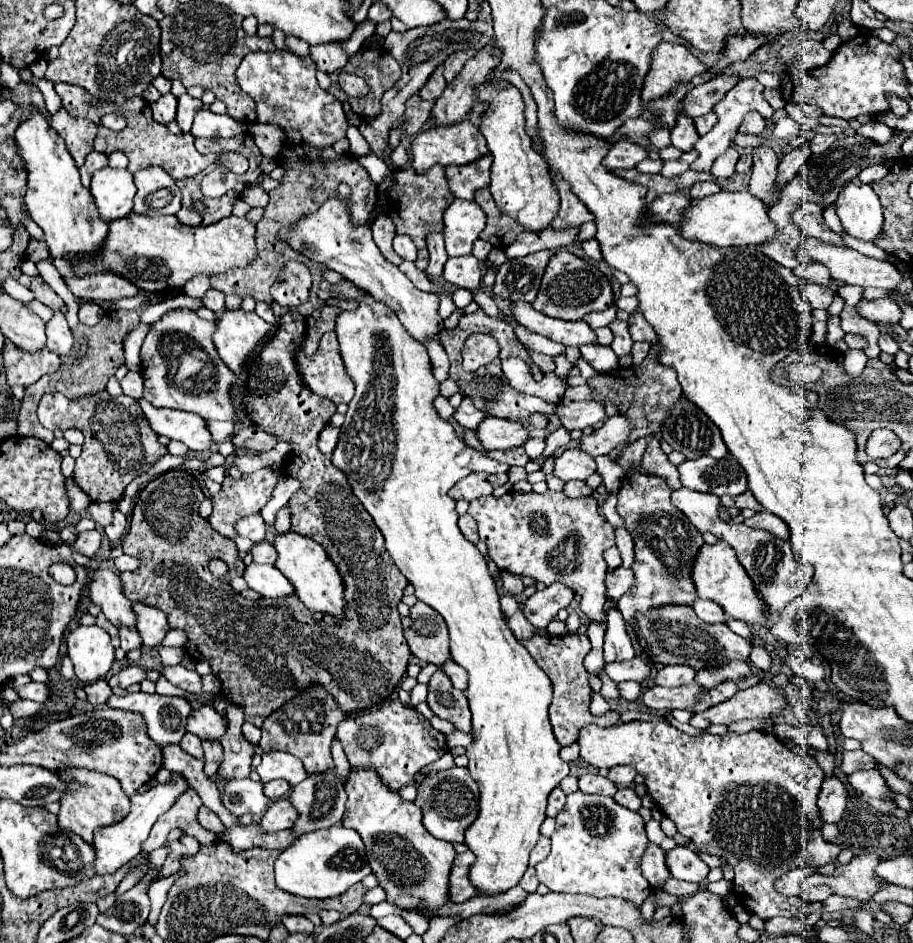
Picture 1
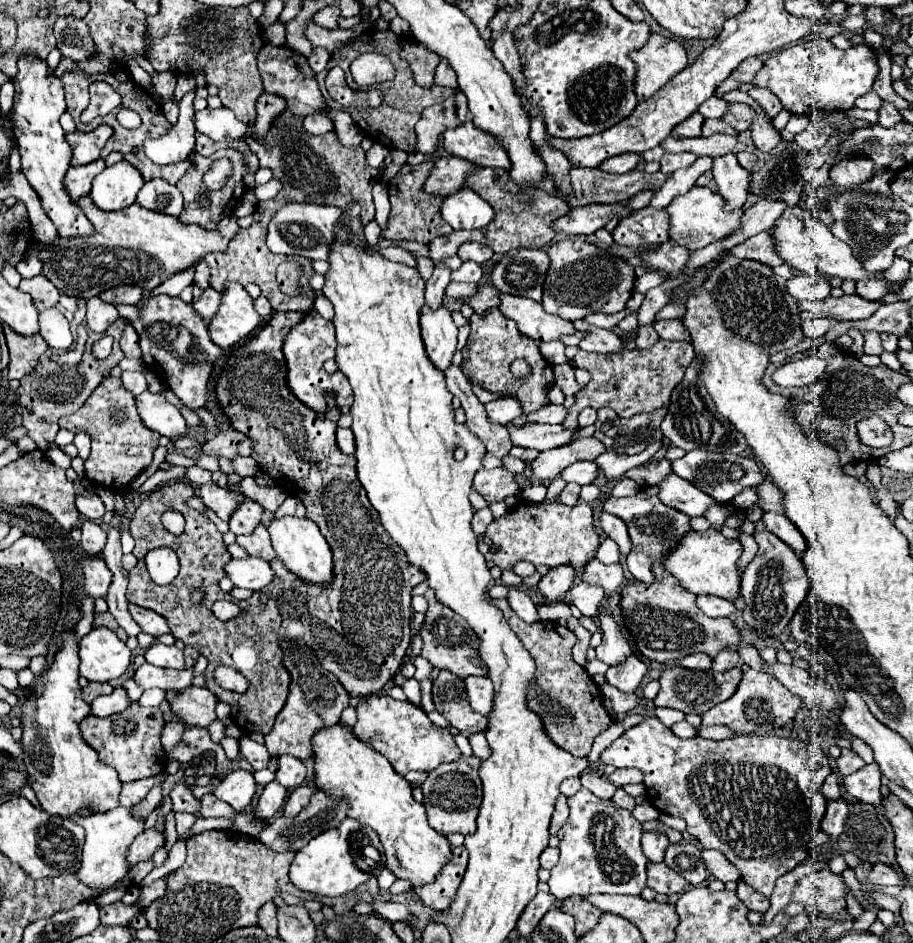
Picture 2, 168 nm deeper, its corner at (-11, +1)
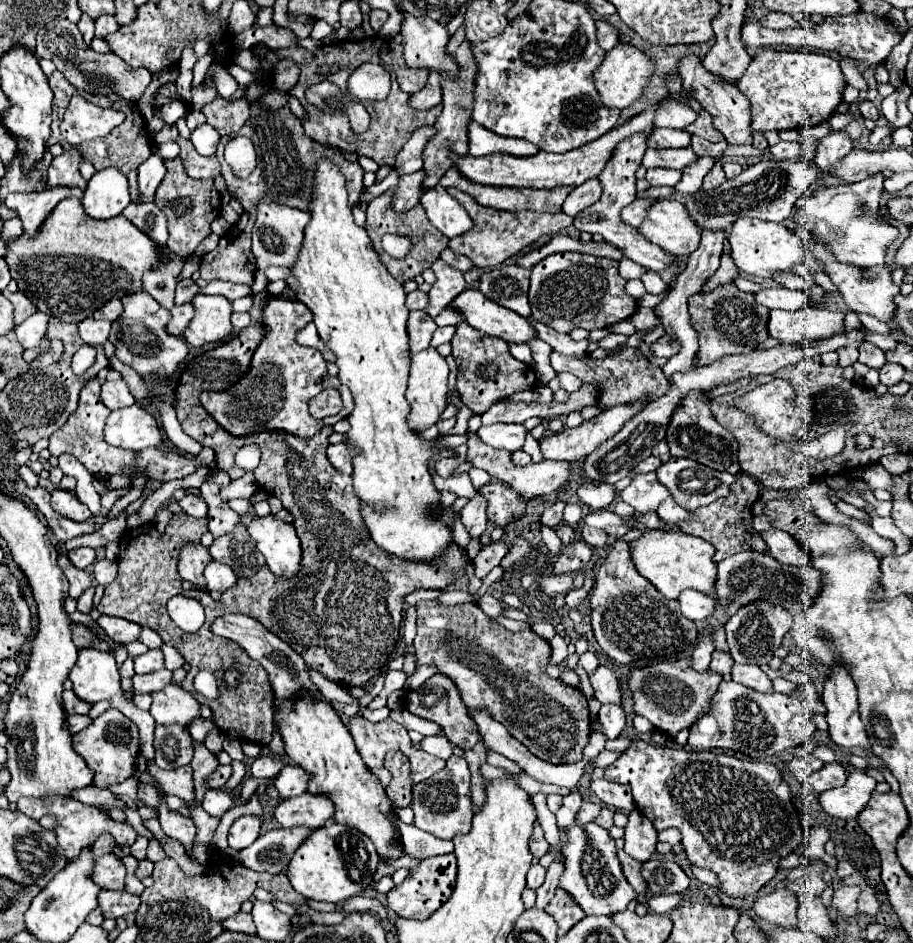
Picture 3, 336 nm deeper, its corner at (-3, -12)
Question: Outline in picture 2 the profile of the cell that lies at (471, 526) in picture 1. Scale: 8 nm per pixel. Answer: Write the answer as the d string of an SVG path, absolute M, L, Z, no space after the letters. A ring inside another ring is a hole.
M488 507L474 511L474 519L472 519L472 529L476 535L482 535L486 531L486 527L492 523L492 513Z

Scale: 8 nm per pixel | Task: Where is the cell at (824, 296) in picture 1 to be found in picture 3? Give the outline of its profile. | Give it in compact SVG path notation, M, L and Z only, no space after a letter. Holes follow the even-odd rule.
M772 286L772 288L760 290L756 294L756 298L766 308L778 308L778 310L802 310L808 306L808 294L806 292L788 290L782 286Z

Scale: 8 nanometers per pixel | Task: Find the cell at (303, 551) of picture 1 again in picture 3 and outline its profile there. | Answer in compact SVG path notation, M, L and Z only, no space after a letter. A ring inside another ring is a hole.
M268 514L254 518L248 532L276 576L292 580L302 570L302 544L294 524L286 524Z

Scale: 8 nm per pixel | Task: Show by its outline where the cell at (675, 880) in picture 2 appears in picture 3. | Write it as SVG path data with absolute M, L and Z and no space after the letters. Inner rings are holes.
M618 850L618 858L622 858L622 866L624 866L624 874L626 874L626 878L628 878L628 882L630 882L630 886L634 888L634 892L638 894L638 898L640 900L644 900L648 894L650 894L650 890L648 890L648 884L646 884L646 880L642 878L642 864L640 862L636 862L634 858L630 858L624 850Z

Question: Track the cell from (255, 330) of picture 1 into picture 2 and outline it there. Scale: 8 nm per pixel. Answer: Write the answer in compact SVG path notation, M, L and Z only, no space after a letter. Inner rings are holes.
M238 283L226 285L222 291L222 305L208 323L210 339L222 349L230 349L246 341L246 337L260 325L262 317L256 313L254 301L244 287Z

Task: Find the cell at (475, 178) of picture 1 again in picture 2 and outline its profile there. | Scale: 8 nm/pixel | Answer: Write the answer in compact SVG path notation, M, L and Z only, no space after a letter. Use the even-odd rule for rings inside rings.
M440 157L434 161L434 169L430 171L430 177L424 181L422 191L442 197L456 193L464 187L464 175L472 169L478 167L468 161L462 161L460 157Z

